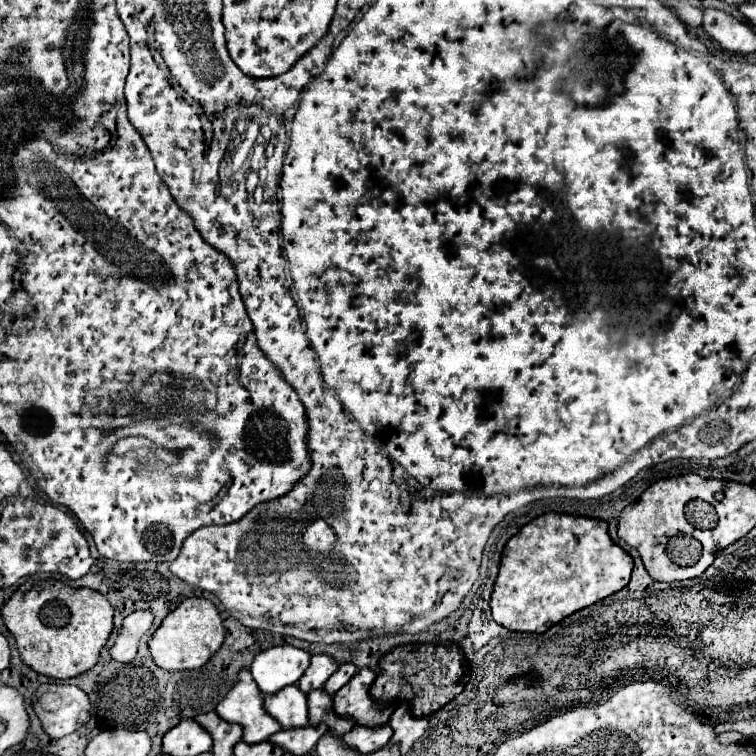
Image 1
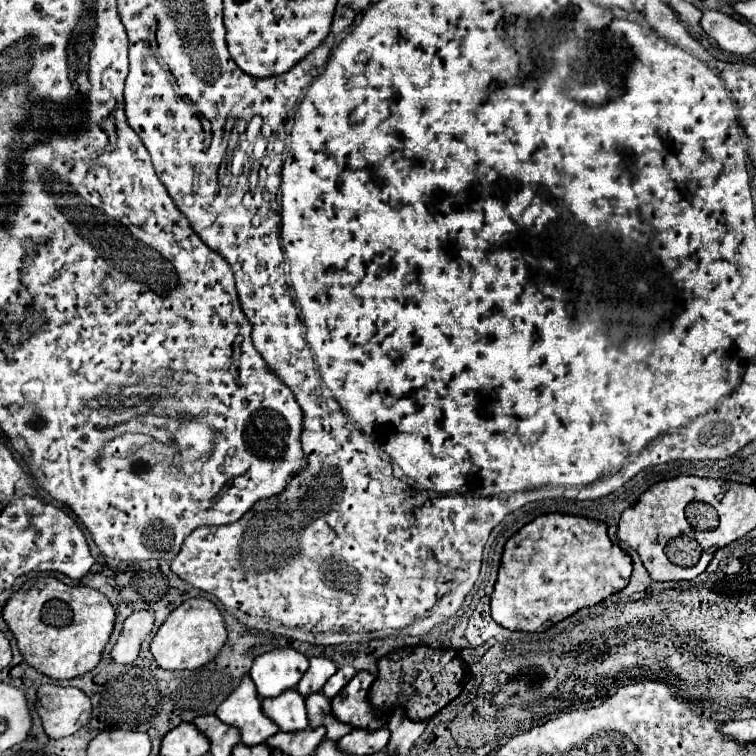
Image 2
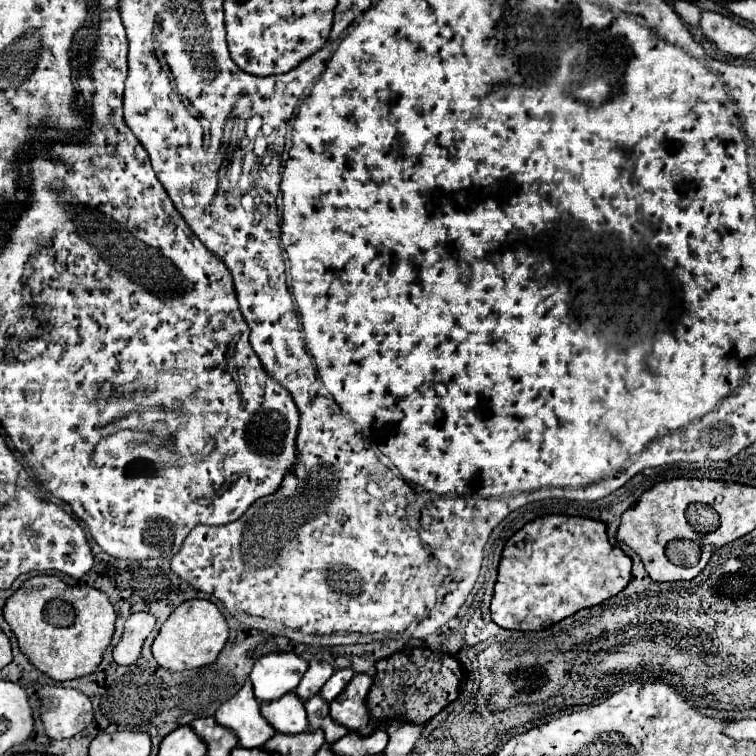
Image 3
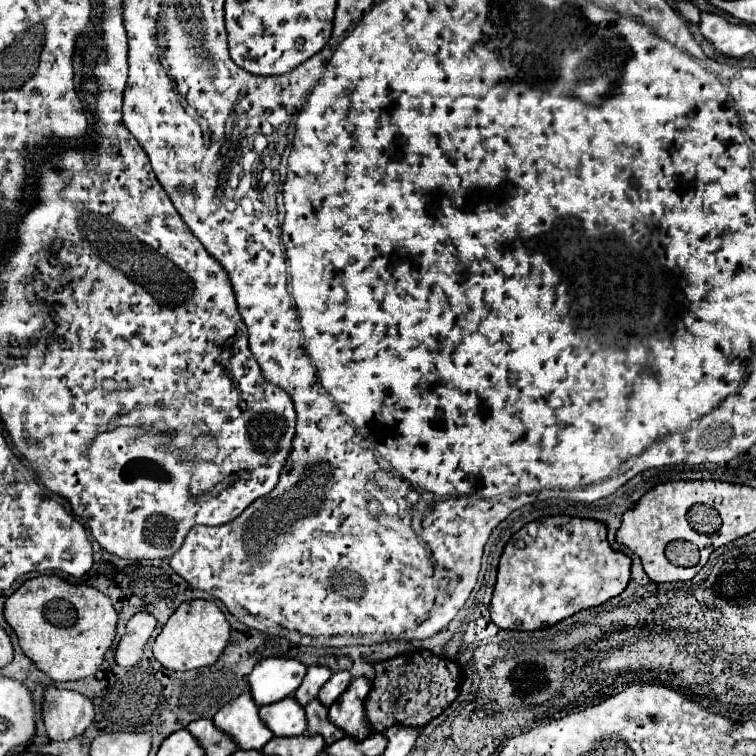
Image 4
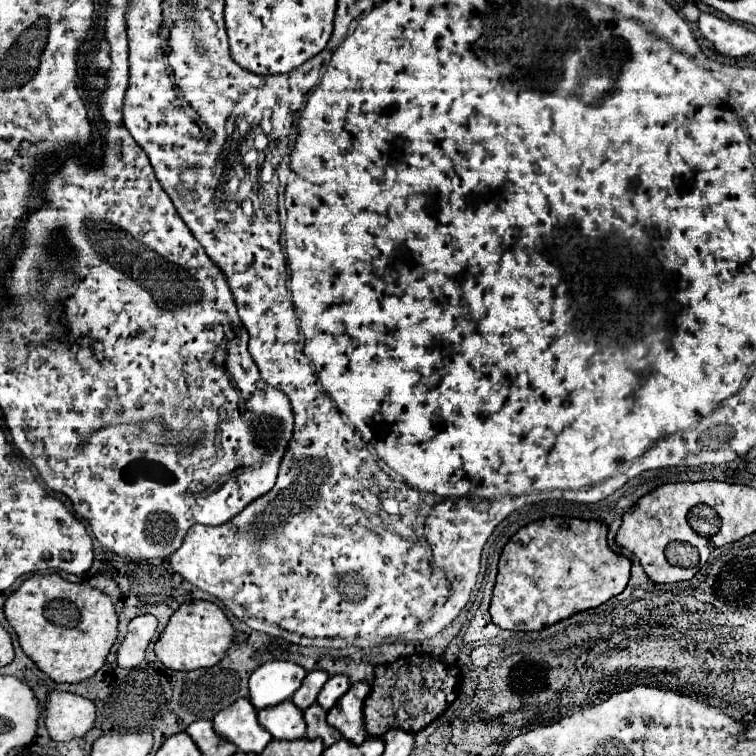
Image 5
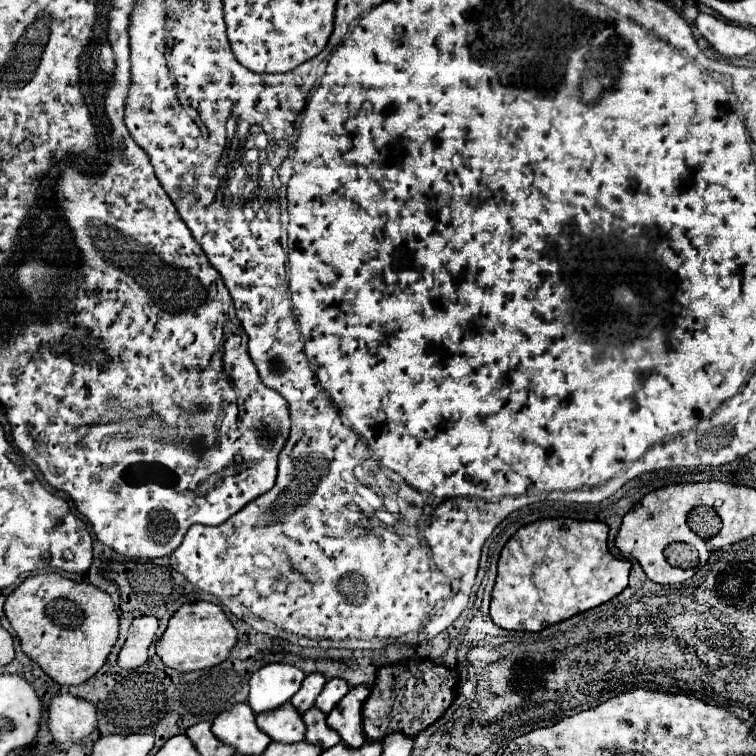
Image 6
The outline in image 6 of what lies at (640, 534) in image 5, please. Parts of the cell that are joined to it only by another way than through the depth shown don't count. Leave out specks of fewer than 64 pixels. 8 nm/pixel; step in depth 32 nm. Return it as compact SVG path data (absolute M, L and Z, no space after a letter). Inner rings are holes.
M696 482L696 484L672 484L660 490L654 490L650 494L646 494L622 520L620 532L616 536L616 548L622 554L628 554L632 558L636 558L642 566L642 570L646 572L646 576L652 582L658 584L680 584L688 578L692 578L696 574L694 570L682 570L682 568L674 568L666 562L662 550L670 544L670 542L686 542L694 548L700 548L700 566L704 562L708 562L710 554L714 552L712 548L712 536L720 530L720 516L716 514L714 508L720 506L720 502L724 502L724 492L732 492L732 484L724 484L724 482ZM692 524L704 524L702 530L692 532Z

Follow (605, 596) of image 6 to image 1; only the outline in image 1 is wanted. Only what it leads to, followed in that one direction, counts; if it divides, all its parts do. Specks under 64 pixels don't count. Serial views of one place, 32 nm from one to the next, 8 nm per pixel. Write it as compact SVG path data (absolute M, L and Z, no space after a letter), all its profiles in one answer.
M542 514L504 546L490 600L492 618L508 630L546 632L580 608L622 590L630 572L632 558L610 540L606 522L572 514Z

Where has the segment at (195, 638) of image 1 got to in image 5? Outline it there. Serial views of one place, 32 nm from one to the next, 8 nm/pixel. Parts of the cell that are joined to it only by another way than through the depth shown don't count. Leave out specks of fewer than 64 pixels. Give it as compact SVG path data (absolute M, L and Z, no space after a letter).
M194 600L194 602L182 604L172 614L166 630L160 634L154 646L154 652L166 668L188 672L188 670L210 668L218 664L226 656L232 642L234 642L234 628L228 622L222 608L216 606L214 602Z

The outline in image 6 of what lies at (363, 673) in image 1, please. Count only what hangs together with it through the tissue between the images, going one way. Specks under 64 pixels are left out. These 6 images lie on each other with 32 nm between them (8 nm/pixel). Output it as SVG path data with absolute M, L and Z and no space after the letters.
M350 688L350 692L328 714L328 726L340 734L348 748L360 748L364 744L362 704L368 696L368 688Z

